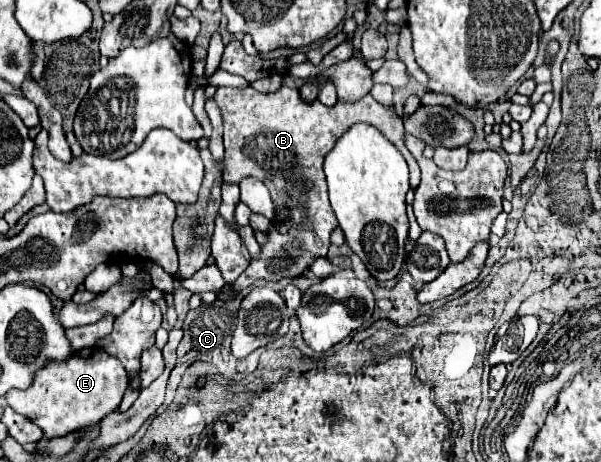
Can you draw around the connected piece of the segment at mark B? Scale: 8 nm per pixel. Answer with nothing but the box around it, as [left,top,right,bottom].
[215,87,419,293]

